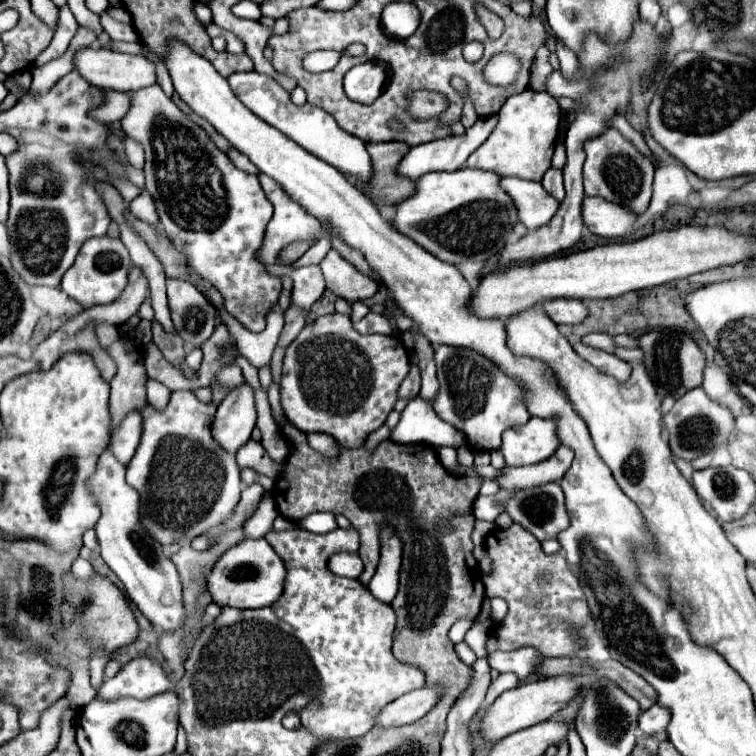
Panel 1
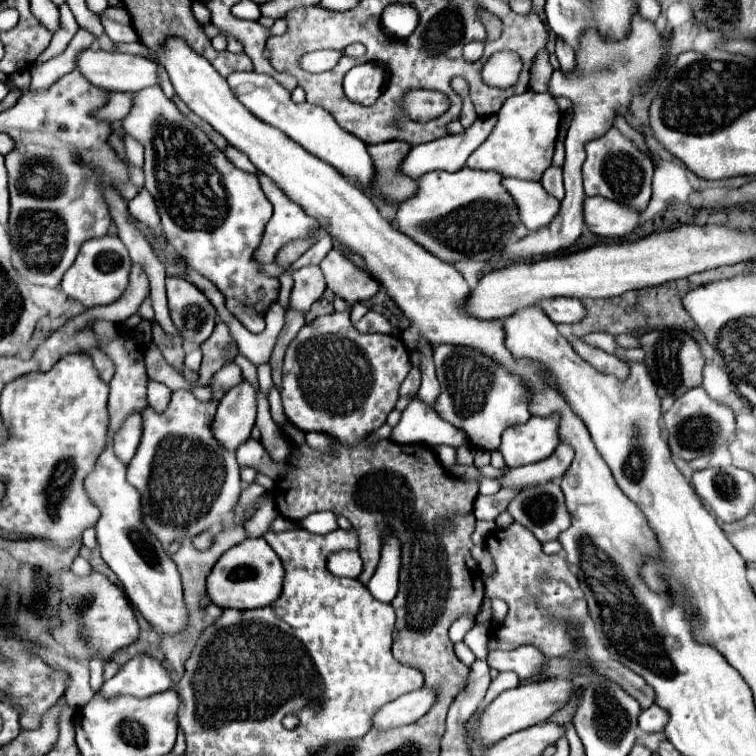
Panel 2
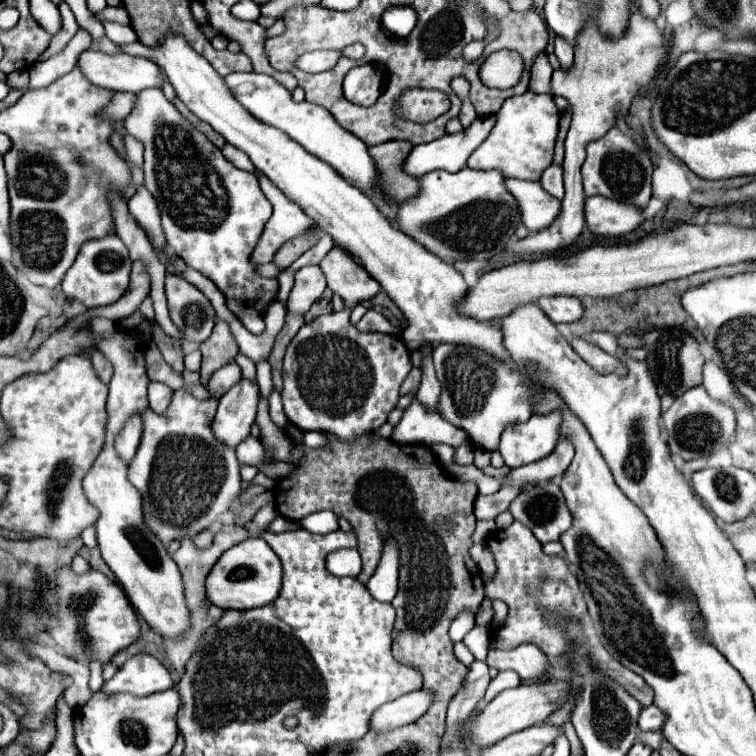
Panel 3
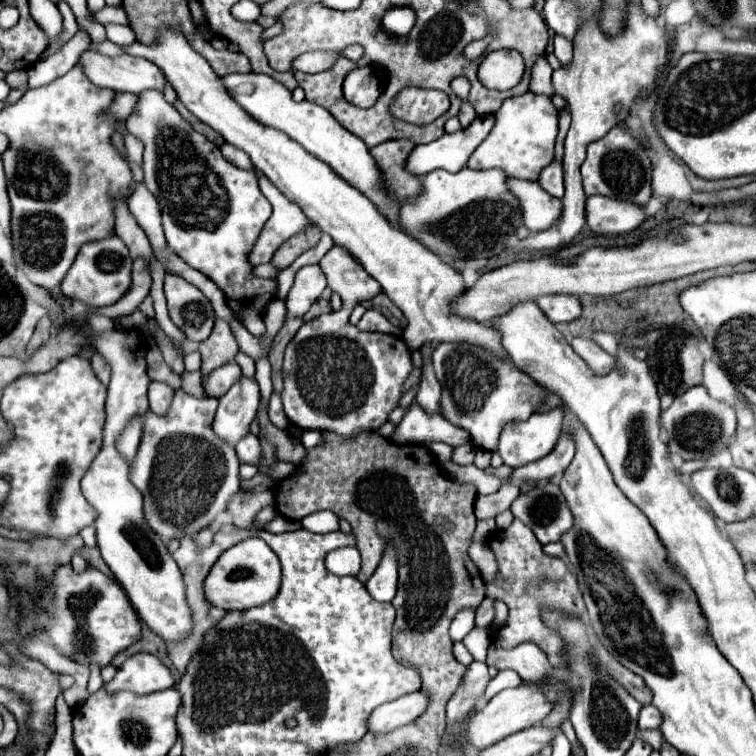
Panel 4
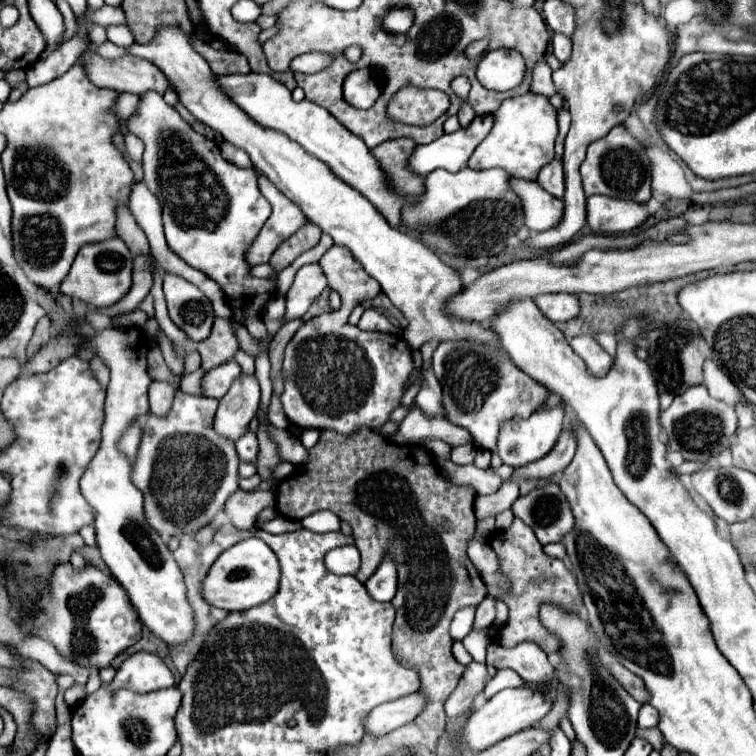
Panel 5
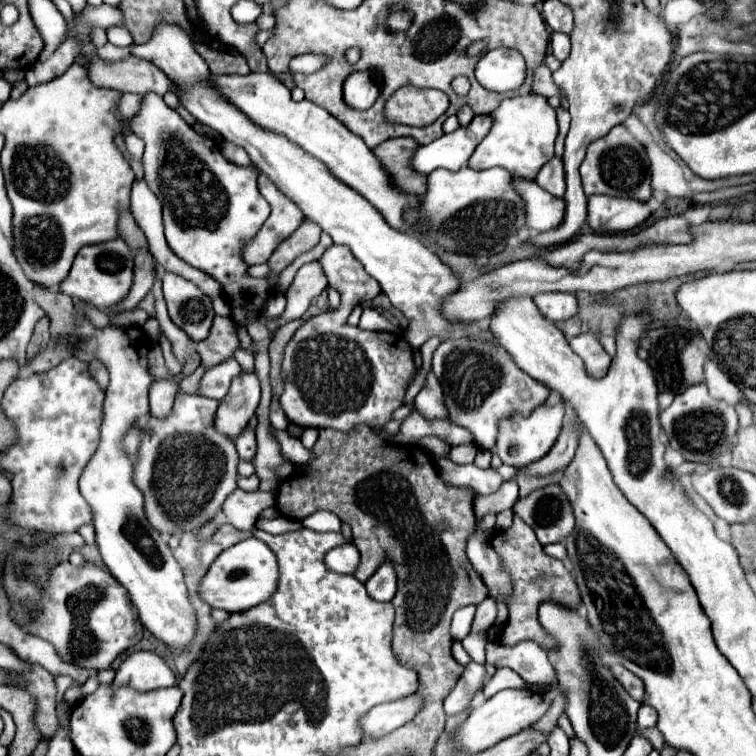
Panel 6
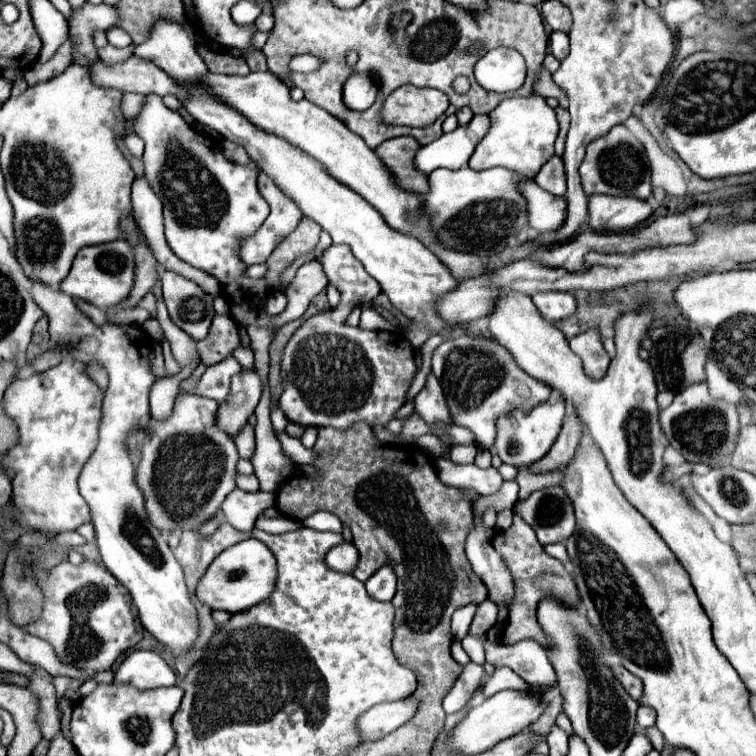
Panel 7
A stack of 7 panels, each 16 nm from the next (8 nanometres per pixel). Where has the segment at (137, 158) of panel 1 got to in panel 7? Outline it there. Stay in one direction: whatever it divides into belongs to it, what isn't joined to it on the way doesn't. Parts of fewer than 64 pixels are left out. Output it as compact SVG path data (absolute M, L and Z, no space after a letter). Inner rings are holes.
M128 134L126 138L124 138L124 142L126 142L126 148L130 150L130 154L134 156L134 158L142 158L142 150L144 150L144 142L136 136L136 134Z

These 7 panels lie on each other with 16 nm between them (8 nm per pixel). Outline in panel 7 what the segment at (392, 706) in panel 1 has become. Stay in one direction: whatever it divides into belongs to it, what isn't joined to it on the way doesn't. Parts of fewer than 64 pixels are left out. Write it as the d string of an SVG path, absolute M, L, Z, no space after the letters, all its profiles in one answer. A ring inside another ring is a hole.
M414 696L370 708L358 718L362 740L380 740L382 736L406 724L418 712L418 708L420 708L420 702Z

